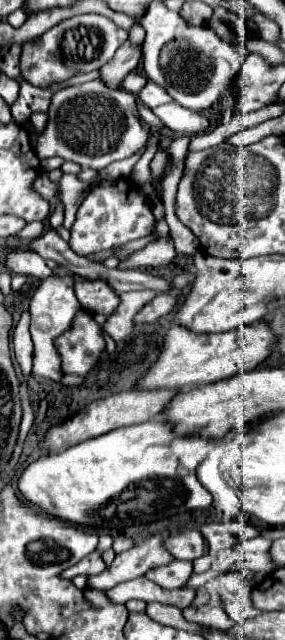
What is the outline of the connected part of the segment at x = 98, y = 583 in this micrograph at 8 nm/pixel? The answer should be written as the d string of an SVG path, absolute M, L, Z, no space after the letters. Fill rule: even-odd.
M167 531L155 533L149 539L145 539L143 543L133 545L129 551L117 555L111 569L105 569L103 573L87 579L87 587L107 591L121 581L141 577L145 571L153 567L171 563L173 557L171 553L167 553L167 549L163 549L163 537L167 537Z

